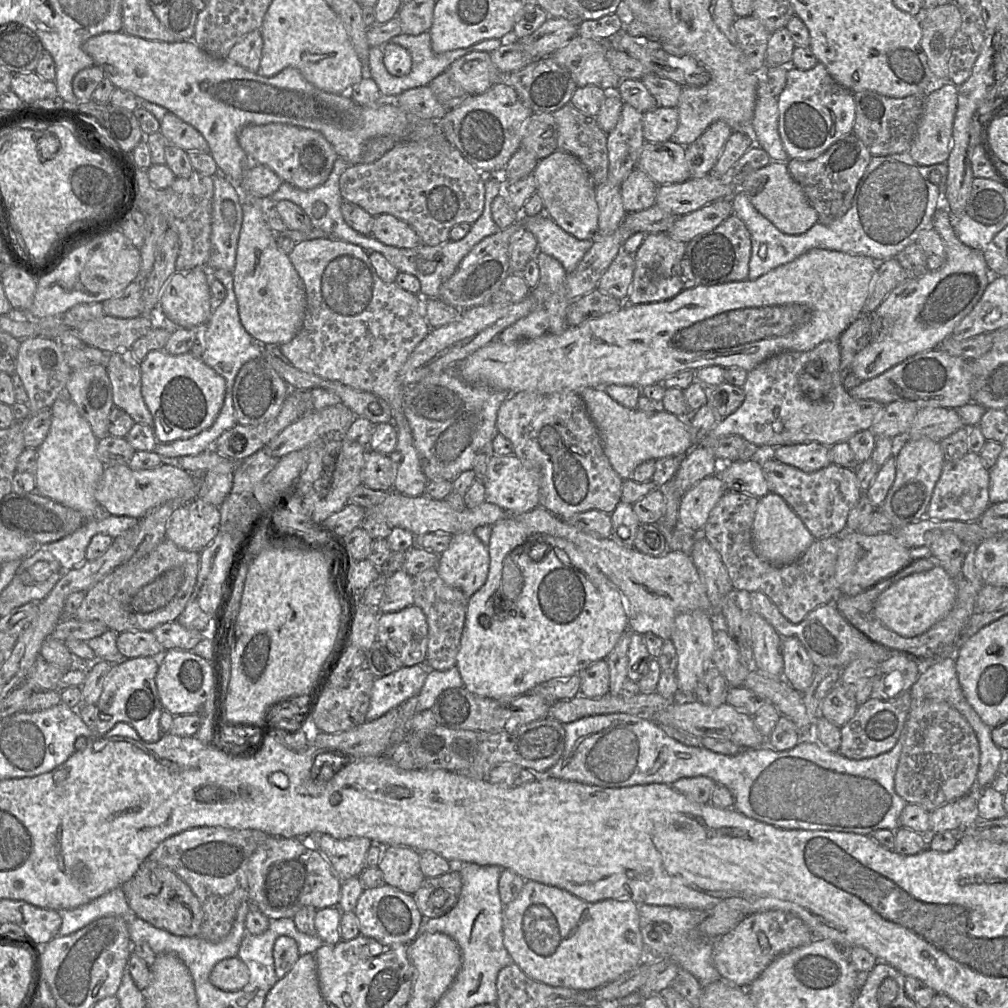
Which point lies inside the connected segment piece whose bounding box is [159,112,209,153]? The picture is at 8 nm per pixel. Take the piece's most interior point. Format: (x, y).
(178, 133)

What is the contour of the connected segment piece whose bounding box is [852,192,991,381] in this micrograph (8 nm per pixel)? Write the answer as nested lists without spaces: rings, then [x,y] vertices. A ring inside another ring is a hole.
[[[941,192],[937,210],[933,216],[932,227],[944,243],[945,263],[938,270],[928,271],[921,277],[907,278],[892,290],[871,314],[867,314],[871,315],[871,340],[865,348],[856,354],[852,362],[852,373],[862,381],[881,375],[917,353],[937,348],[943,340],[950,336],[962,319],[972,311],[991,281],[991,271],[983,253],[966,246],[958,239],[953,228],[953,217],[944,207]]]

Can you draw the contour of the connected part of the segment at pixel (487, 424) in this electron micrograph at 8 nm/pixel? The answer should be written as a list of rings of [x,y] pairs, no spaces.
[[[454,369],[430,374],[414,385],[446,387],[462,400],[461,408],[455,415],[443,421],[427,419],[416,414],[410,407],[404,407],[420,464],[428,481],[454,481],[461,473],[473,469],[474,460],[479,452],[485,451],[492,455],[492,441],[498,434],[497,414],[511,393],[468,384],[454,372]]]

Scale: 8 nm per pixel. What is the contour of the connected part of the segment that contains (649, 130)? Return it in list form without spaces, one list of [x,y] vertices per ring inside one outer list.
[[[658,106],[643,113],[643,137],[646,142],[660,143],[672,139],[678,127],[677,108]]]

